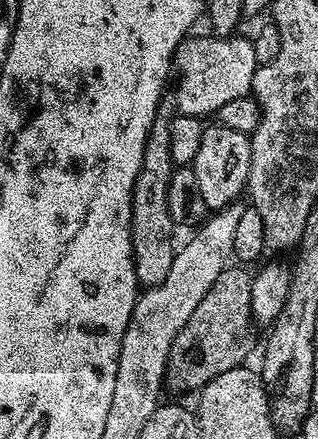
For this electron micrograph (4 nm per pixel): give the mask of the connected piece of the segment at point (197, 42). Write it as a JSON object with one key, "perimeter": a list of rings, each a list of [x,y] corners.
{"perimeter":[[[206,37],[184,38],[173,55],[174,73],[183,77],[179,82],[179,91],[175,94],[176,111],[198,119],[202,119],[203,114],[214,115],[221,104],[229,104],[229,100],[248,97],[255,71],[261,65],[255,55],[255,43],[250,37]]]}

